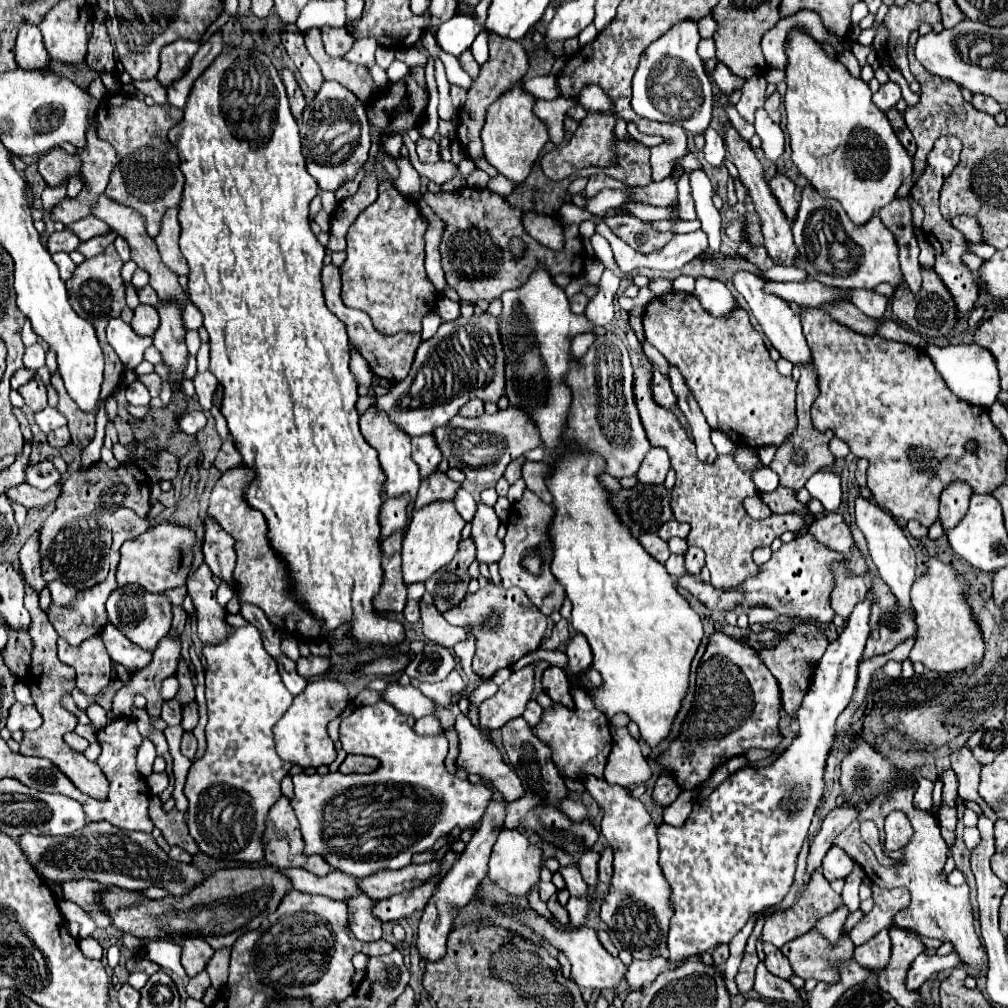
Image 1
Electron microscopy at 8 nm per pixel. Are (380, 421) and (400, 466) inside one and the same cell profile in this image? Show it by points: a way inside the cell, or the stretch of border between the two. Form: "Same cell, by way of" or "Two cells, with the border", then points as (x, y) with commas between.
Same cell, by way of (396, 443)

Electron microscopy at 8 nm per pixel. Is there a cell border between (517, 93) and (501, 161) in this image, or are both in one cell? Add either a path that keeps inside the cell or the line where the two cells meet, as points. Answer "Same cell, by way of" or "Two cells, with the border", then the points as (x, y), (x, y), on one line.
Same cell, by way of (507, 148)

